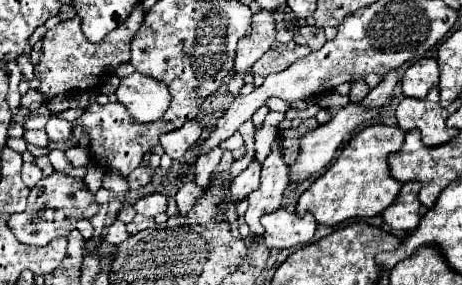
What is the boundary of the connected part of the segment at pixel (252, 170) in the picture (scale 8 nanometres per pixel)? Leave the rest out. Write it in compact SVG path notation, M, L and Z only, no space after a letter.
M251 159L249 167L233 179L231 199L233 201L241 201L245 195L255 191L259 187L259 173L261 173L261 163L257 159Z

